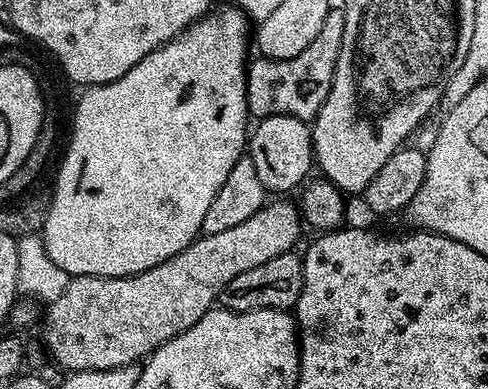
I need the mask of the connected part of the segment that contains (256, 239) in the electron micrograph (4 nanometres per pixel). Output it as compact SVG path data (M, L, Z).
M285 197L274 199L277 200L266 202L247 221L223 233L201 235L175 257L167 257L167 261L143 273L123 277L72 276L67 289L63 289L63 297L43 311L45 347L50 357L65 373L117 369L128 363L140 364L171 337L191 329L203 313L213 310L223 289L239 273L256 269L271 257L298 246L303 228L298 204L288 203Z

